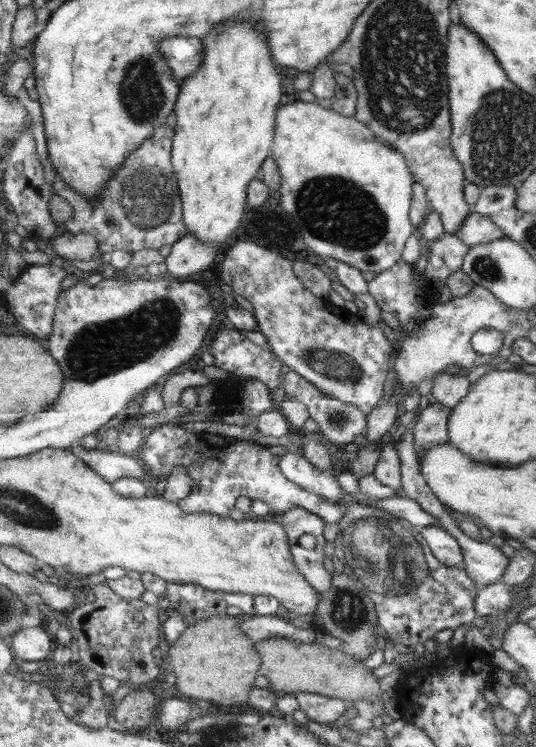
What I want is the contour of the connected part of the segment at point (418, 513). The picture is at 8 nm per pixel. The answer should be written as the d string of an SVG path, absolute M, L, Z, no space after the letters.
M359 491L354 493L345 492L345 496L351 498L353 504L363 504L363 506L383 510L383 512L404 518L405 521L411 522L417 528L439 524L439 520L433 514L423 510L423 506L419 502L409 497L395 494L393 497L377 499L377 497L371 497Z

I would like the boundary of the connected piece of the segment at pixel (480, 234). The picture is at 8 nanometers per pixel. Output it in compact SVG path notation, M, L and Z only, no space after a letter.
M475 210L469 213L456 235L470 247L505 237L495 221Z

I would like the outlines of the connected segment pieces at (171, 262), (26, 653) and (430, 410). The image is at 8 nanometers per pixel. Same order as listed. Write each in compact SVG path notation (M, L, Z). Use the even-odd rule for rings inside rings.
M190 233L171 246L171 252L166 257L167 273L172 277L201 273L215 262L219 250Z
M43 627L21 628L10 638L10 641L17 657L31 662L43 662L50 658L56 646L52 634Z
M434 402L424 405L412 425L415 433L415 448L419 454L449 442L449 419L454 408Z

